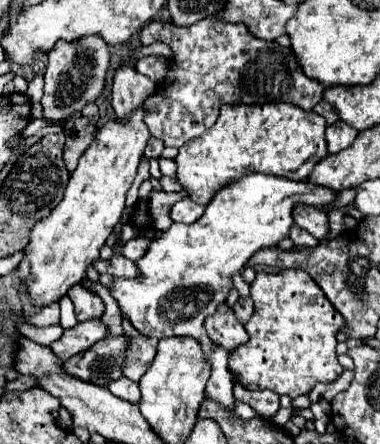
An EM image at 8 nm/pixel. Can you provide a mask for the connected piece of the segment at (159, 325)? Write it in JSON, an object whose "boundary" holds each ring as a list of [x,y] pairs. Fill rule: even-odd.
{"boundary":[[[251,174],[243,176],[239,182],[233,182],[227,188],[221,188],[217,196],[207,204],[203,218],[193,224],[171,224],[169,230],[165,230],[159,238],[149,242],[147,252],[135,260],[135,266],[139,270],[137,278],[113,278],[113,286],[109,288],[111,296],[117,300],[123,318],[131,322],[131,326],[147,338],[171,338],[171,336],[193,336],[201,342],[205,356],[211,360],[211,378],[205,386],[206,397],[215,400],[227,409],[234,410],[235,397],[233,394],[233,380],[231,372],[227,368],[227,350],[221,346],[215,346],[203,328],[203,322],[209,314],[217,310],[221,302],[225,302],[229,290],[233,288],[231,274],[241,272],[247,264],[247,260],[265,246],[279,244],[293,226],[293,206],[295,204],[309,204],[323,208],[335,200],[335,192],[323,186],[307,184],[307,182],[295,182],[287,178],[277,176],[265,176],[265,174]]]}

